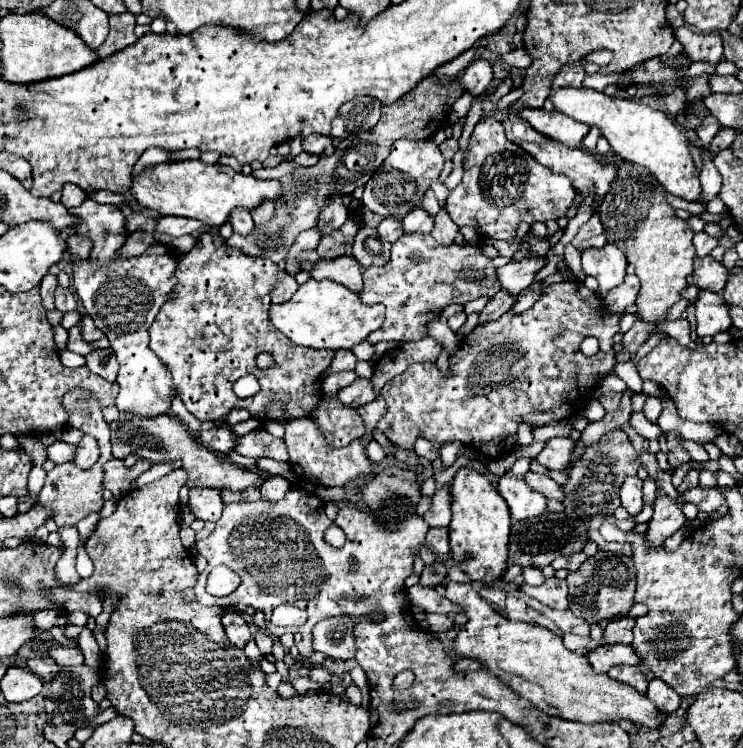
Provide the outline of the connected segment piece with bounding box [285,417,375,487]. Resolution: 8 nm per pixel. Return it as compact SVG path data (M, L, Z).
M305 417L305 419L295 419L295 421L287 421L285 423L285 443L289 447L289 463L291 467L301 467L299 475L307 477L319 477L323 487L342 487L347 483L356 479L364 479L371 477L373 471L373 463L369 461L367 453L365 453L365 439L357 439L347 447L331 447L323 433L315 427L315 423Z

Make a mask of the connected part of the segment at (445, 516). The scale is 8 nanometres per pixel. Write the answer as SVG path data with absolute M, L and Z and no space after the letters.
M439 487L431 499L429 511L423 515L429 527L447 527L451 521L451 491L449 487Z

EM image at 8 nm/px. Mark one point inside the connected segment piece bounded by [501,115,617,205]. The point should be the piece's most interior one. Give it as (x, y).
(587, 173)

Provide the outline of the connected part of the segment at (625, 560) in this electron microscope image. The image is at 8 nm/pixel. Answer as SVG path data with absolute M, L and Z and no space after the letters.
M599 551L595 557L587 559L579 571L569 573L567 577L569 585L569 609L573 611L575 617L587 621L589 625L601 623L601 621L611 621L613 617L623 617L629 613L637 587L637 577L635 577L635 565L631 557L617 555L611 551Z

